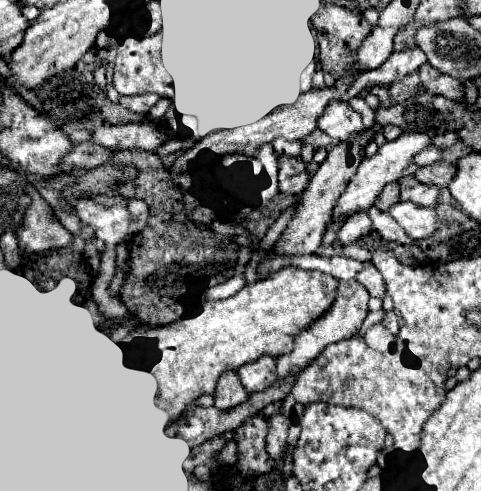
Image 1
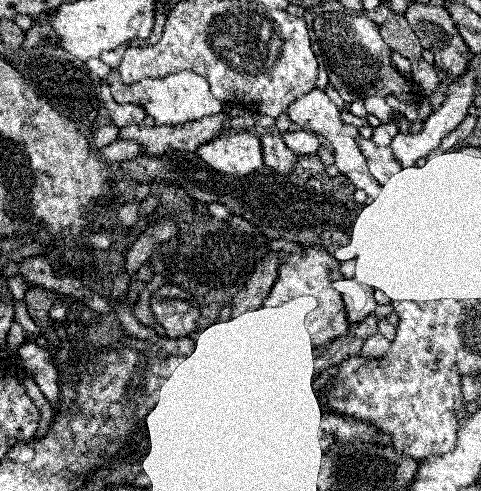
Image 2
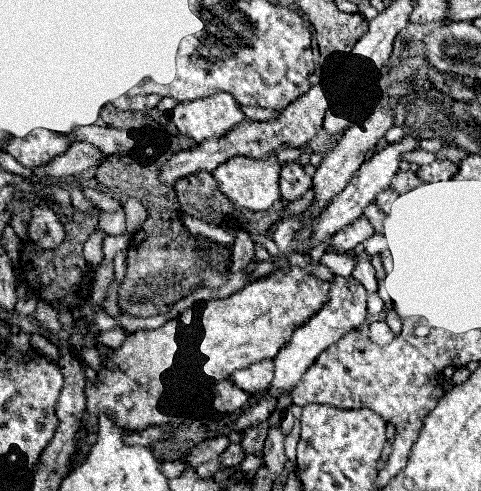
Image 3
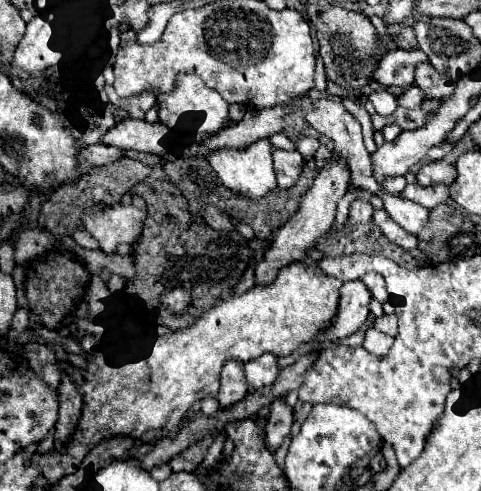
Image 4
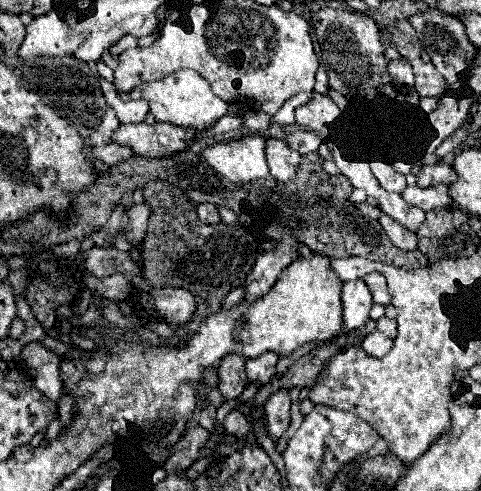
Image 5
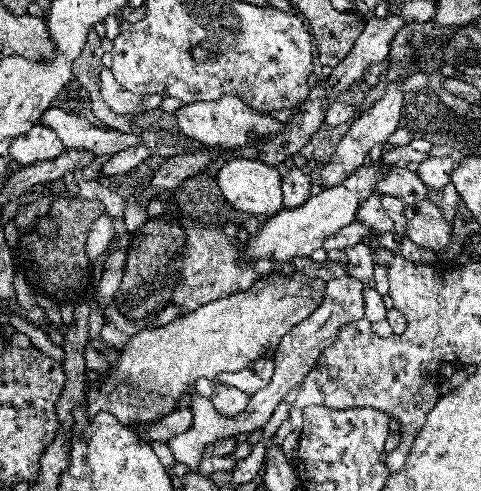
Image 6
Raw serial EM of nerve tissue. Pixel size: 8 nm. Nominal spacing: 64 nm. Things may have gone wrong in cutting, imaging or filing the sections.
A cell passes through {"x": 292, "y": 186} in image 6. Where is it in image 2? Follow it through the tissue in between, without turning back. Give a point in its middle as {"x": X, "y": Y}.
{"x": 277, "y": 156}

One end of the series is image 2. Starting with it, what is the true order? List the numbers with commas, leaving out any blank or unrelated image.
2, 5, 4, 1, 3, 6

